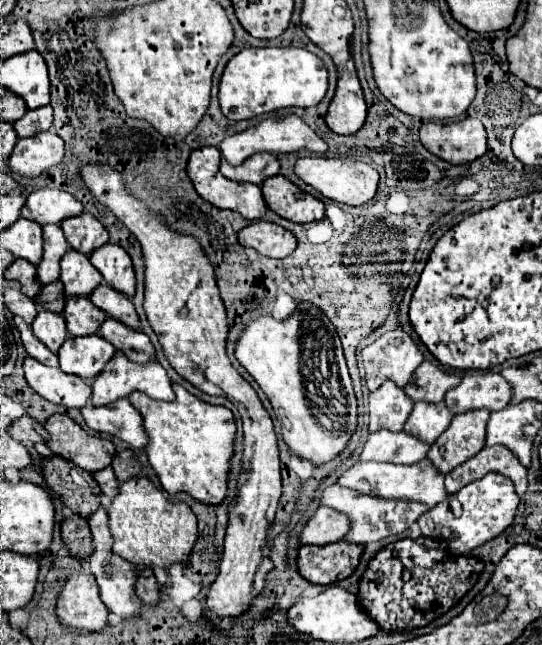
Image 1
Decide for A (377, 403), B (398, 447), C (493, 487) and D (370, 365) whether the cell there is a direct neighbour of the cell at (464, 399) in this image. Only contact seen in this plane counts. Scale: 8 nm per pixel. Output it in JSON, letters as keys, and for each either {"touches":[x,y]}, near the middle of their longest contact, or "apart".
{"A":"apart","B":"apart","C":"apart","D":"apart"}

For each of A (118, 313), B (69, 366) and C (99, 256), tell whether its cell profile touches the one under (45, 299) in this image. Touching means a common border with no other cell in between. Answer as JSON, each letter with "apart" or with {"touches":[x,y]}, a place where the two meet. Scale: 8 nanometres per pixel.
{"A":"apart","B":"apart","C":"apart"}

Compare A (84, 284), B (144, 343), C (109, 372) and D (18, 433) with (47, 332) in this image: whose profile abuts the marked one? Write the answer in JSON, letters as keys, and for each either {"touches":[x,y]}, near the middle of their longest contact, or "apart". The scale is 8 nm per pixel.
{"A":"apart","B":"apart","C":"apart","D":"apart"}

